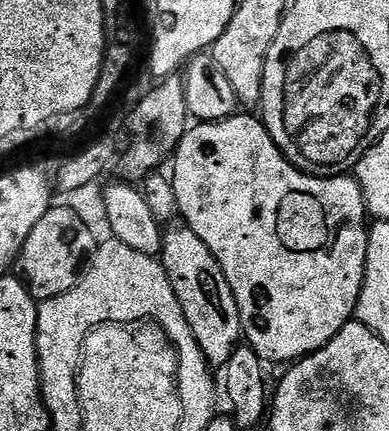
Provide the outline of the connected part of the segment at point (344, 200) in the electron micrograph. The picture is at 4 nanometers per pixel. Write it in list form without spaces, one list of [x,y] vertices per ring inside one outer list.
[[[235,112],[232,117],[219,122],[198,122],[191,125],[180,140],[178,149],[172,155],[172,163],[174,162],[172,181],[181,221],[190,226],[192,232],[196,232],[196,236],[200,236],[200,240],[204,240],[204,244],[208,244],[208,252],[212,252],[212,256],[216,256],[216,260],[228,280],[228,288],[232,288],[232,296],[236,296],[236,308],[240,308],[245,345],[254,349],[256,356],[260,356],[263,363],[293,364],[299,358],[305,358],[306,355],[315,354],[320,348],[324,348],[324,344],[328,344],[332,340],[332,336],[339,334],[344,328],[344,324],[348,324],[355,317],[368,260],[368,240],[370,239],[368,211],[357,177],[317,178],[315,174],[305,174],[303,170],[297,170],[282,155],[261,117],[254,115],[253,118],[250,114],[253,113]]]

